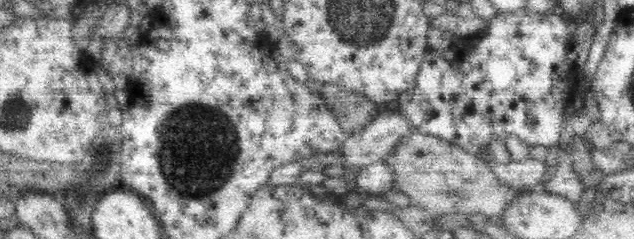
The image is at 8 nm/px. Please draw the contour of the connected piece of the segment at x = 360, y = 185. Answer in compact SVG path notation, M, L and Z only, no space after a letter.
M376 162L365 165L354 175L354 187L361 197L378 195L381 191L392 189L394 185L394 170L386 162Z

